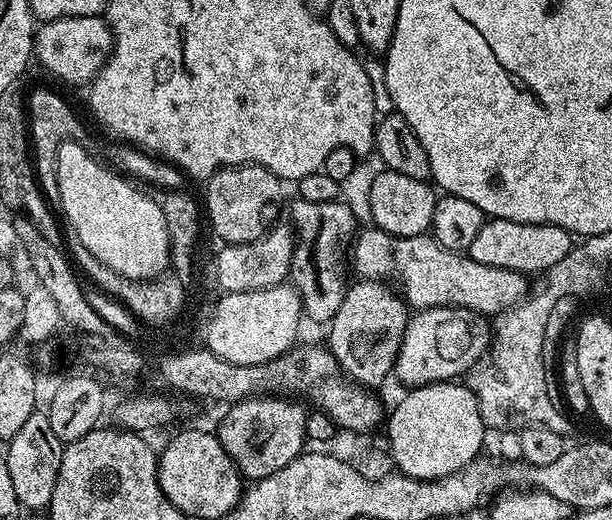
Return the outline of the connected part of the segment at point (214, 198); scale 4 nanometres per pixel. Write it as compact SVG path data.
M225 166L207 179L206 222L224 244L246 244L258 240L277 225L280 201L284 198L281 179L264 166Z

